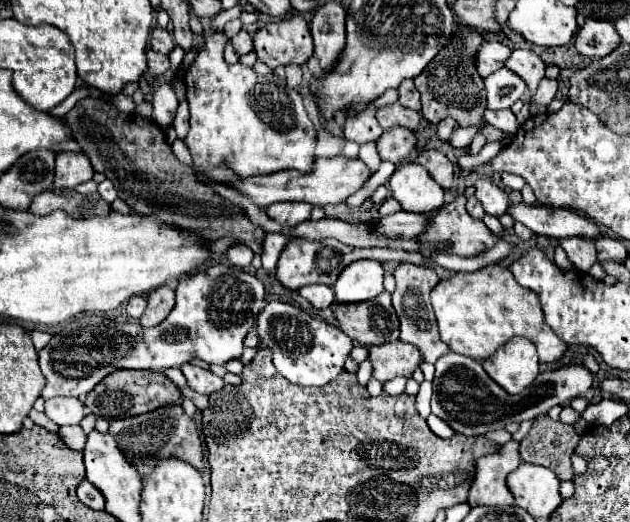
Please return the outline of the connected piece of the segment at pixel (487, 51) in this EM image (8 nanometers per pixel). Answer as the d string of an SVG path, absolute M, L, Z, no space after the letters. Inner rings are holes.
M487 41L481 45L481 49L477 51L477 71L481 77L487 77L491 73L495 73L497 69L501 69L505 65L505 61L509 59L511 49L501 43L501 41Z

